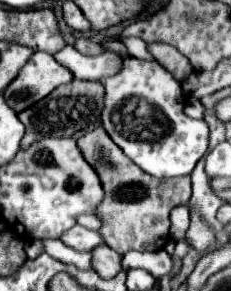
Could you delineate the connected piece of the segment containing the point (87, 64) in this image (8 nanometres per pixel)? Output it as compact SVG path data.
M64 46L64 50L58 50L54 54L54 60L68 68L74 78L80 80L96 80L102 76L114 76L120 70L122 60L114 52L104 52L100 56L84 56L78 54L76 48Z

